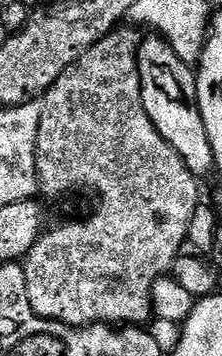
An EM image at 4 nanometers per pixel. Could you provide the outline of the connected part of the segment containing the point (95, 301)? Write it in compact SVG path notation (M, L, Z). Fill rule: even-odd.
M114 32L108 34L101 41L97 41L79 61L68 66L59 76L59 80L42 95L39 120L39 132L36 140L36 174L37 185L40 193L49 198L61 198L64 194L77 194L80 190L90 190L97 197L97 207L90 218L81 218L78 222L65 222L62 226L46 229L40 240L29 249L23 259L25 268L25 287L27 288L27 300L31 304L33 313L40 318L46 318L52 322L62 322L64 326L96 326L104 324L114 328L138 326L148 323L154 317L153 289L159 279L166 277L172 271L173 262L182 253L181 245L189 234L189 221L197 210L197 185L198 179L182 162L170 145L167 145L158 130L151 124L141 100L141 81L137 74L137 52L140 46L140 35L131 32L121 34Z

